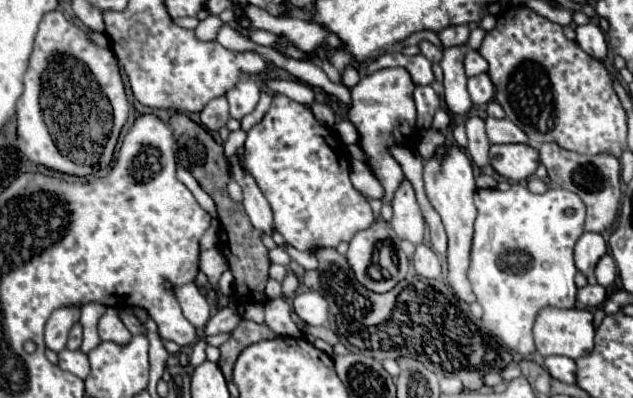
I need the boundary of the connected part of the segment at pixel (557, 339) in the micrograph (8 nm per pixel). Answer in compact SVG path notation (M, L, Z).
M543 309L533 327L535 347L543 357L563 355L569 359L579 359L593 351L593 315L587 309Z

